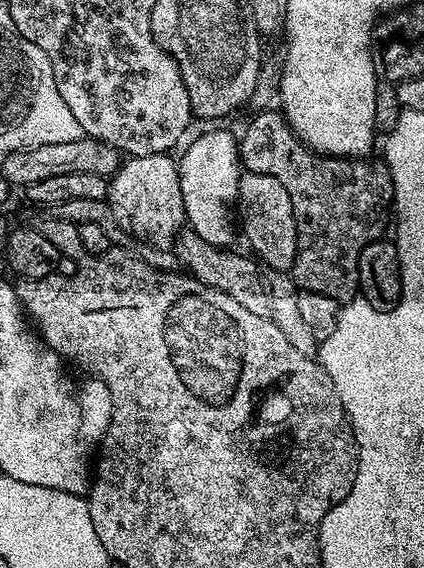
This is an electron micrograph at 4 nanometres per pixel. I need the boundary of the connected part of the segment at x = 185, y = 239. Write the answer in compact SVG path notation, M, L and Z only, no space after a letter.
M189 230L178 233L173 248L179 262L183 264L181 267L188 270L189 275L195 280L228 294L228 298L233 298L235 302L240 302L240 306L252 310L252 314L270 315L270 299L266 290L263 269L249 255L241 256L238 252L217 248L215 244L204 242L204 238L200 238L195 232Z

